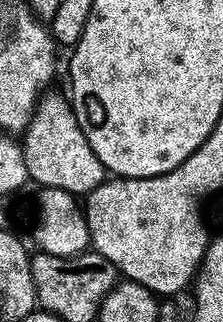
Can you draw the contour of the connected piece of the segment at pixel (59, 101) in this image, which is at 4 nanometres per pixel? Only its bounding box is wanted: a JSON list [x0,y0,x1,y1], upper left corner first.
[22,92,106,195]

